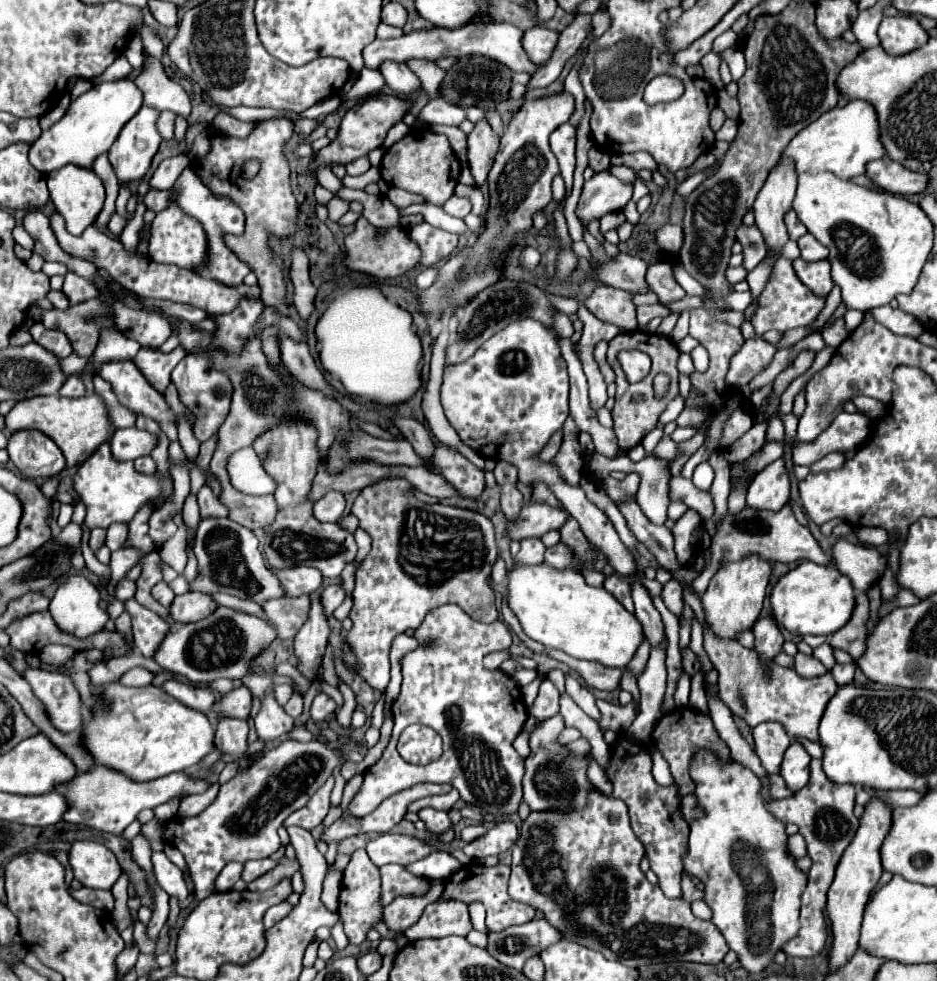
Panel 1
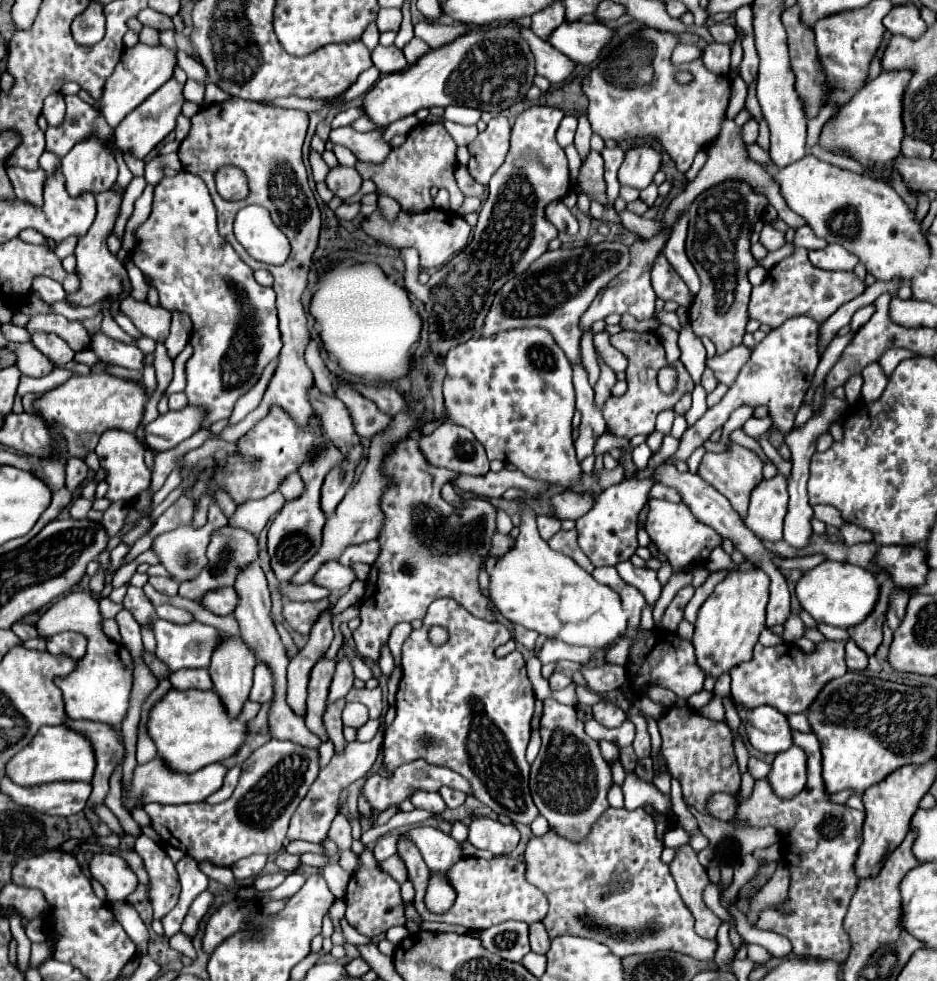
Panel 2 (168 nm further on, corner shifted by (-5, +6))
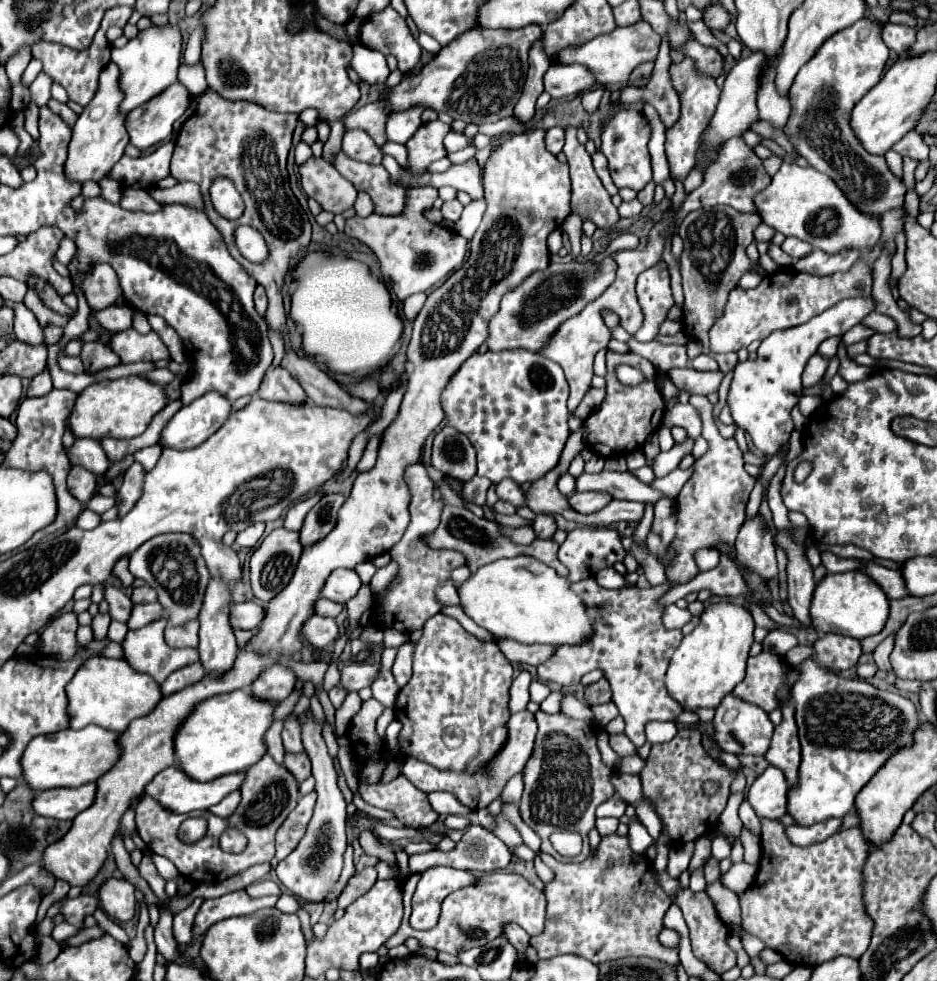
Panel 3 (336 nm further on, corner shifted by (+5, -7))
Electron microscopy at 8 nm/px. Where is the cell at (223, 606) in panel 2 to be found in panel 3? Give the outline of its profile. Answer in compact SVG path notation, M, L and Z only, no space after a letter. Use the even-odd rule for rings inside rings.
M243 602L231 606L231 626L241 630L257 628L265 618L265 608L257 602Z

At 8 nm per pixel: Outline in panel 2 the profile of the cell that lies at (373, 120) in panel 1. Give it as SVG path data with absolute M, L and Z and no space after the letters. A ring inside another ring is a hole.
M491 29L485 33L469 33L453 41L451 45L445 45L443 49L433 49L427 55L423 55L411 69L403 73L391 73L385 75L363 95L363 111L365 115L377 125L387 129L387 125L417 113L419 109L429 107L447 107L447 105L465 105L479 111L491 111L501 113L503 109L519 103L529 87L533 85L535 77L535 65L529 47L519 41L515 35L515 29Z

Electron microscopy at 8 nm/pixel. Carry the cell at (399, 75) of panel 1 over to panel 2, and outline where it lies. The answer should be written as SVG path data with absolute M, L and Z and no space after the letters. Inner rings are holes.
M377 45L375 51L371 53L371 59L373 59L373 65L385 75L399 73L399 71L407 69L407 59L403 57L403 53L395 45L391 45L391 47Z

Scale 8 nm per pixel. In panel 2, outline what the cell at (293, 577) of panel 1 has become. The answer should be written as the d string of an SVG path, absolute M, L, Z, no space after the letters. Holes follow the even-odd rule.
M327 561L319 573L315 573L315 577L311 579L315 585L331 589L331 591L339 591L339 589L347 589L353 583L355 575L351 571L351 567L339 565L337 561Z

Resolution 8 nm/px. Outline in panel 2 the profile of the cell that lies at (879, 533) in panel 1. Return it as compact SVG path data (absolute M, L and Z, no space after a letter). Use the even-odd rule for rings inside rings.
M845 523L841 529L841 539L845 545L853 545L853 543L869 543L873 541L873 533L863 529L863 527L857 527L853 523Z

